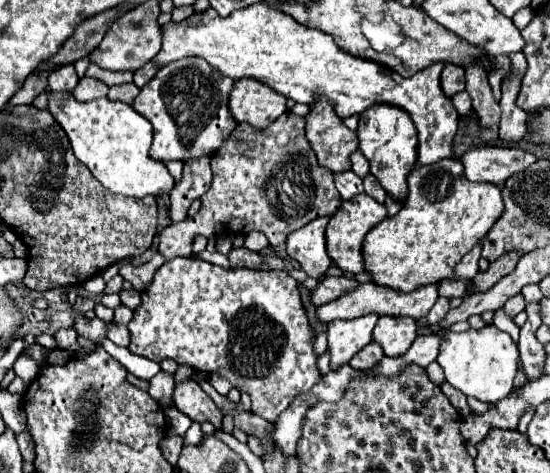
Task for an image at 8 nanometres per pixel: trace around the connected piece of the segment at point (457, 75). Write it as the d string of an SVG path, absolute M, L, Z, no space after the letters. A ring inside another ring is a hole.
M446 64L442 70L442 76L440 76L440 86L446 96L454 96L454 94L462 92L466 88L464 86L464 70L460 66Z

